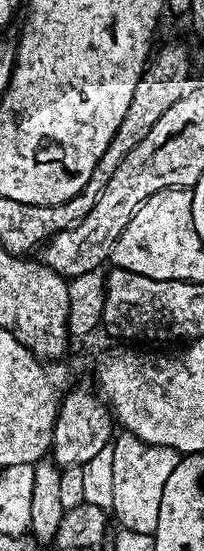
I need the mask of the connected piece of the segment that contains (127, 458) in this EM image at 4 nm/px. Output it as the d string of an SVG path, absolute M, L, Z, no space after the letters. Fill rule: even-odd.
M126 432L114 439L111 451L115 461L115 479L110 513L123 518L122 525L133 532L154 535L157 516L160 515L161 492L165 492L165 480L169 480L169 472L177 468L181 455L173 448L150 446Z

